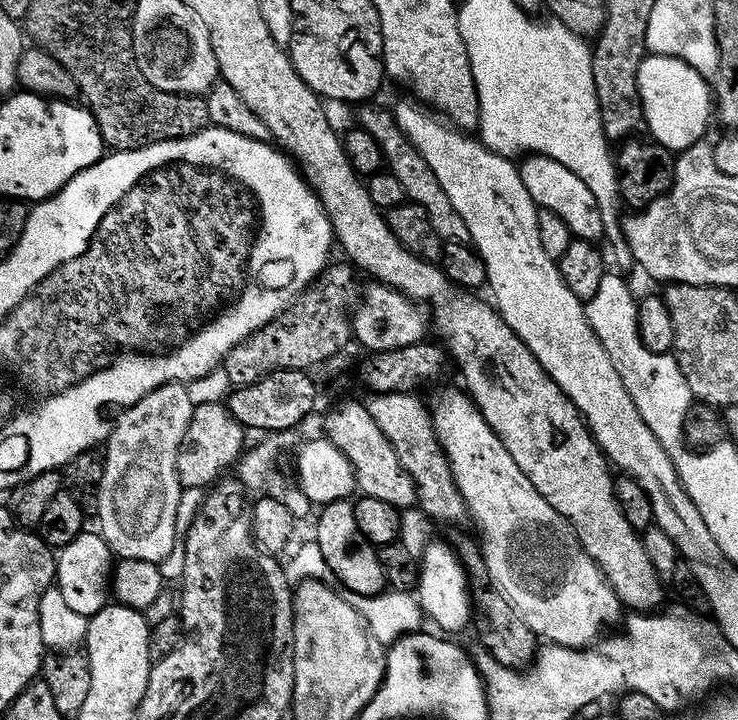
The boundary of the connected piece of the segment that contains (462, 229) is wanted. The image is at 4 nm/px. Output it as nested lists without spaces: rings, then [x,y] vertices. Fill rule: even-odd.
[[[372,106],[361,107],[364,109],[360,112],[359,127],[365,128],[374,138],[374,142],[378,142],[384,155],[387,171],[392,172],[394,178],[398,178],[405,197],[411,203],[422,206],[422,210],[426,210],[426,218],[430,218],[430,226],[434,226],[436,235],[441,241],[469,243],[470,230],[466,230],[466,222],[462,222],[462,214],[454,210],[454,205],[451,204],[450,198],[446,198],[446,190],[442,190],[442,185],[434,175],[434,170],[430,170],[426,158],[422,158],[422,154],[418,154],[418,150],[406,138],[406,134],[398,126],[395,115],[389,109],[387,112],[384,108],[368,107]]]

